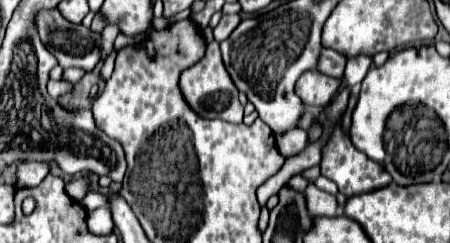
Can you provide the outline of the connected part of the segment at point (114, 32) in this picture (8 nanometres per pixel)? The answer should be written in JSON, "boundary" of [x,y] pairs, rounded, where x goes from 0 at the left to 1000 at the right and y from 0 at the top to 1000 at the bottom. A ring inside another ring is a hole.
{"boundary":[[[253,99],[253,107],[236,107],[227,123],[227,156],[231,156],[231,222],[227,222],[227,247],[249,214],[249,189],[253,189],[253,156],[267,140],[267,115]]]}

